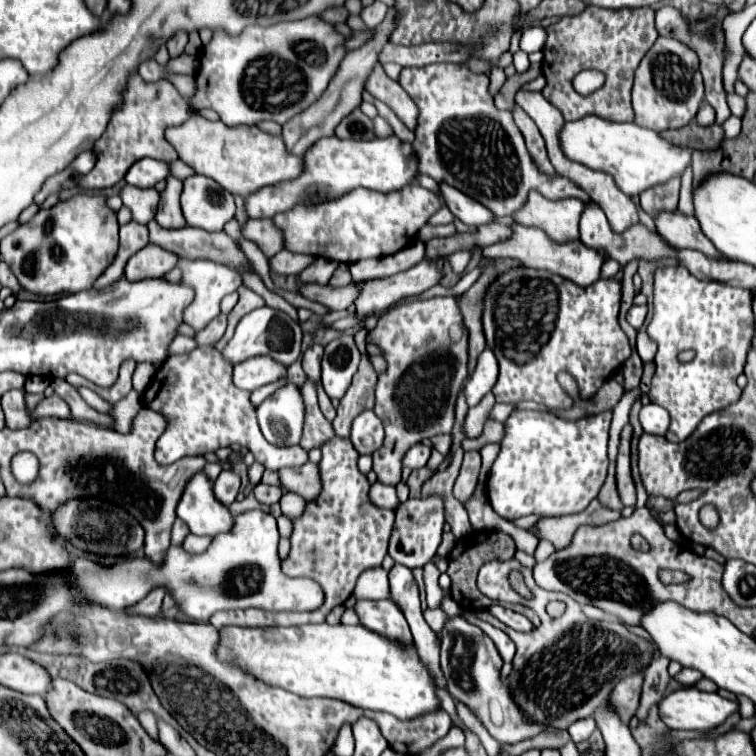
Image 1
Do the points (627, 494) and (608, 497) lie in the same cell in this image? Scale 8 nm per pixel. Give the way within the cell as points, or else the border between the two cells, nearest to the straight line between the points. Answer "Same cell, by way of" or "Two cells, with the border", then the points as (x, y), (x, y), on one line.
Two cells, with the border (615, 463), (616, 487), (623, 507)

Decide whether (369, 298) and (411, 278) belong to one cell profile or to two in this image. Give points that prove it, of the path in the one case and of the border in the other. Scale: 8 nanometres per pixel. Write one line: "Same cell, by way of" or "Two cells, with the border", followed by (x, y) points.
Same cell, by way of (390, 289)

